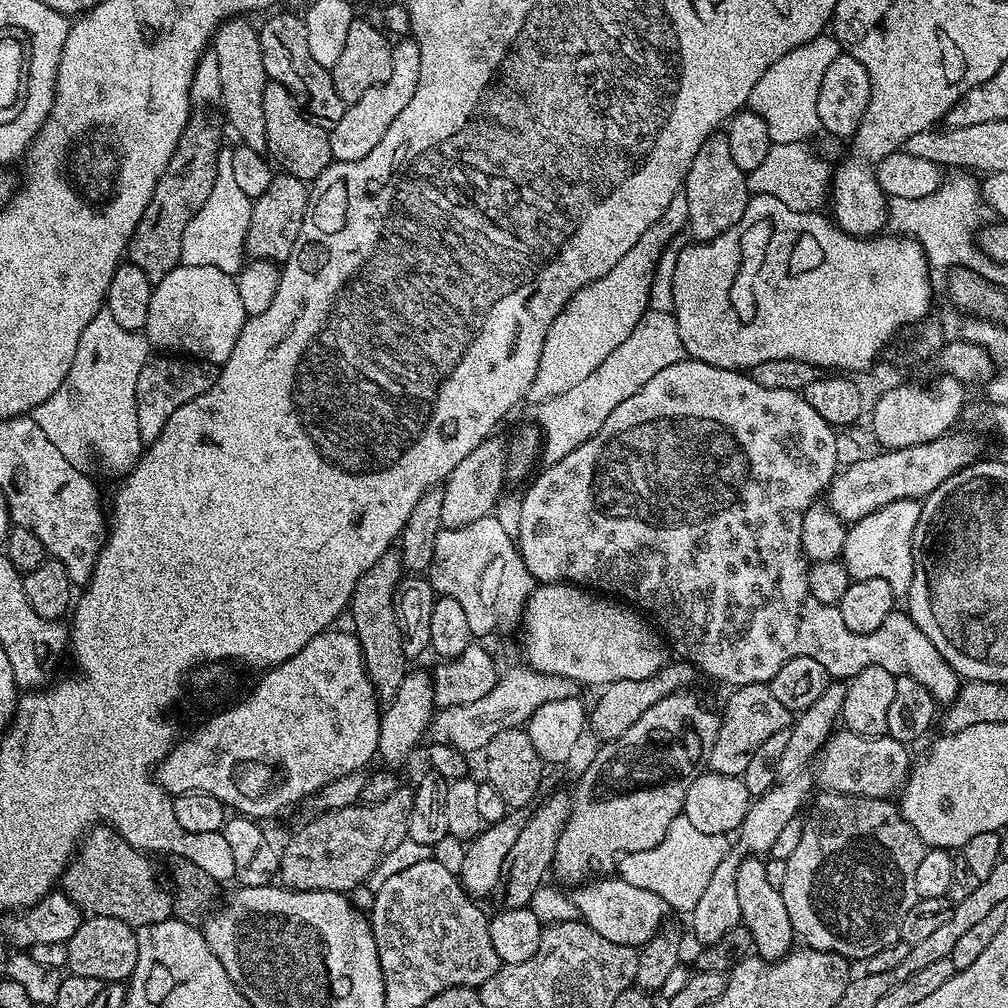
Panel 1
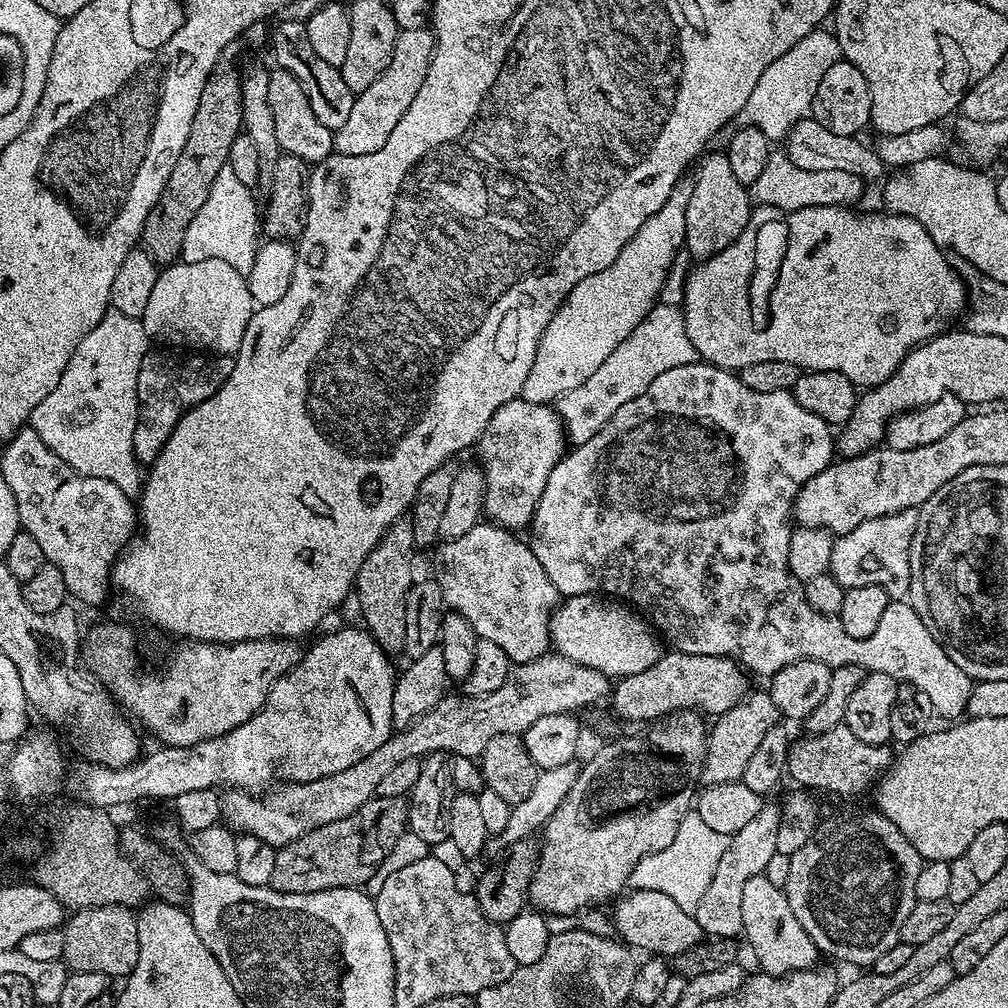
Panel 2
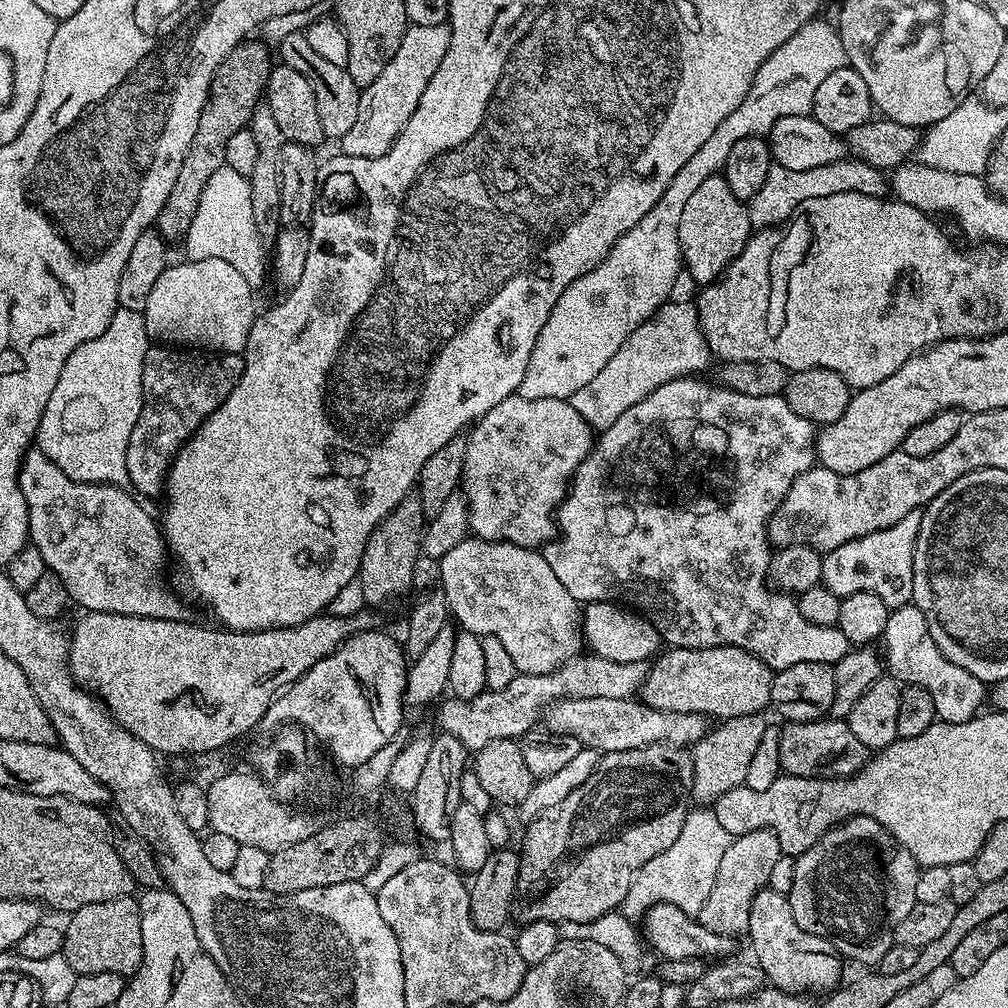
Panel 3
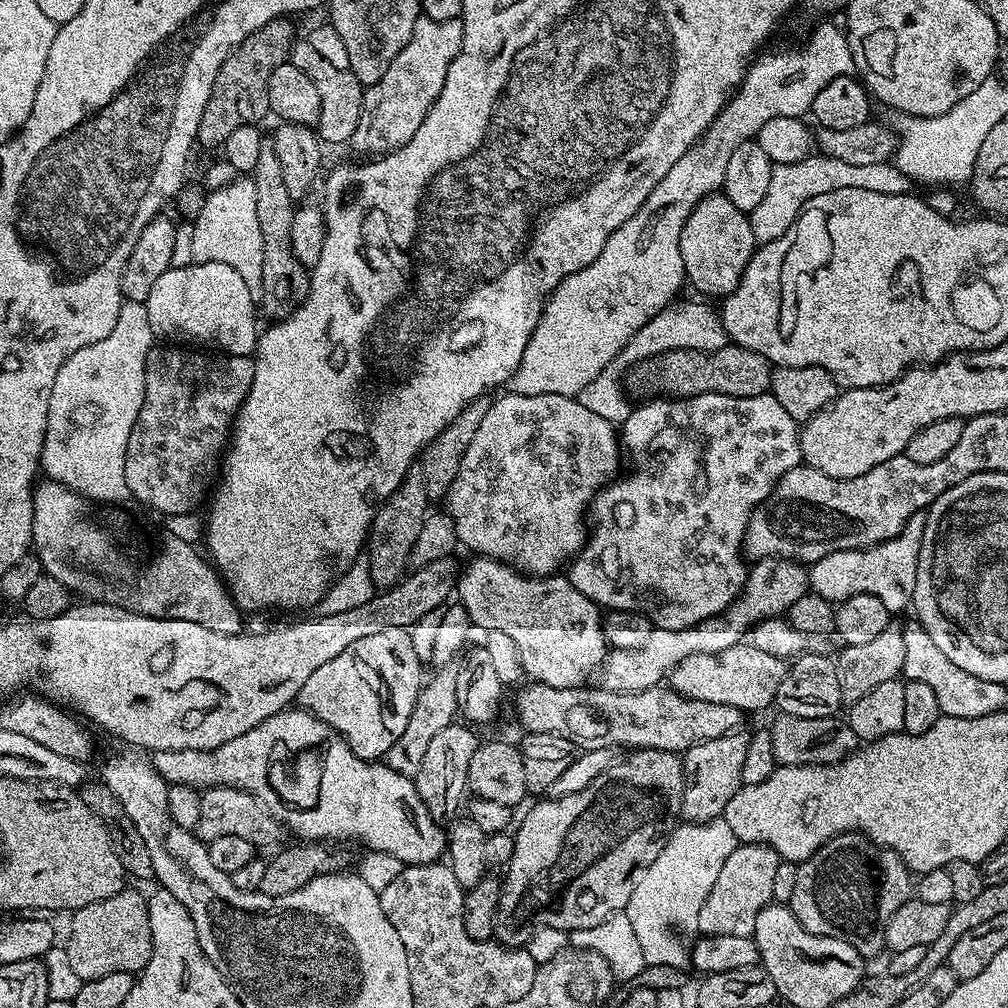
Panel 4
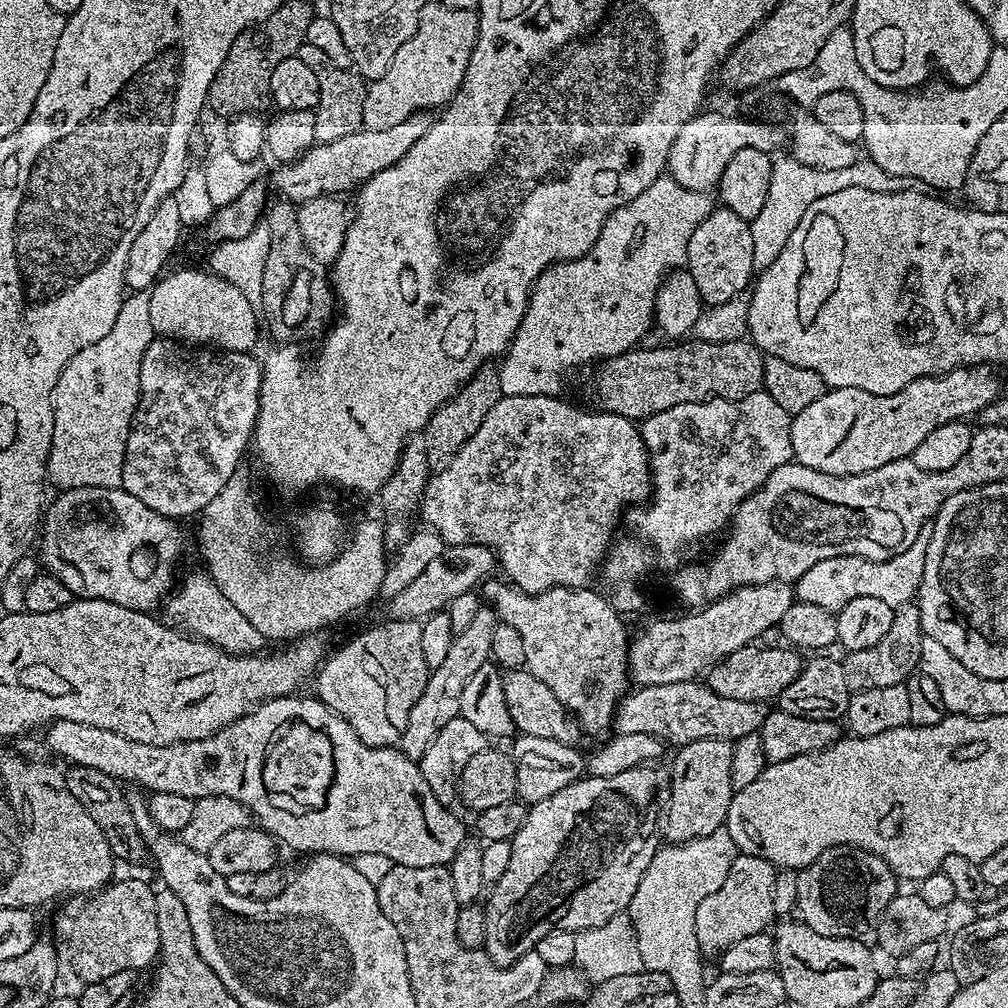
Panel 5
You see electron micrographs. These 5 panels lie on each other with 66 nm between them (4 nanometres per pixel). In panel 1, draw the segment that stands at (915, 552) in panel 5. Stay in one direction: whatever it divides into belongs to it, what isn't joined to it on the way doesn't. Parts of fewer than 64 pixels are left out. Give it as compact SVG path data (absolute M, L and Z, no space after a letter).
M918 500L890 502L890 506L882 506L882 510L874 514L866 514L866 518L855 521L848 528L842 563L853 580L886 578L893 592L907 593L910 582L914 578L912 543L920 517L920 505L921 501Z

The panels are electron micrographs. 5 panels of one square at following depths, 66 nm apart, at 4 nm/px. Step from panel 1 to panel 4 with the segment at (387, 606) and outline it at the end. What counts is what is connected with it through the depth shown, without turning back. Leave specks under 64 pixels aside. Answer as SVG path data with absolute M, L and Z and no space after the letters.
M413 466L404 475L398 490L394 490L394 494L390 494L390 498L377 508L376 517L372 519L372 526L368 530L366 563L377 589L383 590L399 584L409 571L412 551L422 531L422 522L430 515L428 507L430 501L424 475L419 466Z

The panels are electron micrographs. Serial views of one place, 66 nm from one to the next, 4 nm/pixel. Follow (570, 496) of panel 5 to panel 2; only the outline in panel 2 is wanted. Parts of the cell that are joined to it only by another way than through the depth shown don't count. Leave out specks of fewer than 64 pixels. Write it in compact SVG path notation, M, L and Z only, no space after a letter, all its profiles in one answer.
M519 398L506 402L494 410L494 418L490 418L488 429L480 436L474 452L480 455L478 467L484 474L484 509L487 519L499 528L509 530L527 529L532 522L532 515L538 506L538 498L542 498L542 490L546 490L546 478L550 478L550 470L565 456L566 433L560 414L552 404L526 402Z

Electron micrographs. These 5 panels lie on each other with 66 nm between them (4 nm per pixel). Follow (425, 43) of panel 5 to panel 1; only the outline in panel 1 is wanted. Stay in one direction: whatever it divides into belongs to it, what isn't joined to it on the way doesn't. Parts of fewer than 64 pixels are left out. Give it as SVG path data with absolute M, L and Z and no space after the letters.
M400 38L392 44L390 58L390 78L362 94L358 102L347 105L342 114L342 122L338 122L330 130L330 150L333 161L354 162L366 158L378 142L382 142L382 134L390 130L390 122L402 114L402 109L414 98L414 90L418 86L420 73L420 48L411 38Z

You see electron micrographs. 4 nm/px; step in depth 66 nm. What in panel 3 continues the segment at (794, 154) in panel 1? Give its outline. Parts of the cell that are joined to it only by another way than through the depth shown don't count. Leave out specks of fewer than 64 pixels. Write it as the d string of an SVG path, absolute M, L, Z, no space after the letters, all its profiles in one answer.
M845 158L838 162L830 162L830 166L814 166L814 170L786 170L786 166L773 163L766 174L766 182L762 182L762 190L758 190L758 194L754 194L754 198L747 201L746 207L753 229L759 230L769 226L779 226L791 220L796 208L810 198L826 198L826 194L866 194L887 197L889 192L890 184L885 173L881 169L870 166L865 160Z

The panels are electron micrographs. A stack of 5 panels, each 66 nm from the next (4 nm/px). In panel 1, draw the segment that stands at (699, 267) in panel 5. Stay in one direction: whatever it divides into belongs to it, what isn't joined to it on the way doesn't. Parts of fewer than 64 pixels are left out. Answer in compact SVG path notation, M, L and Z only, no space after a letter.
M713 134L706 138L706 142L702 142L702 147L698 149L698 154L694 154L694 162L684 179L682 195L688 203L687 231L693 241L713 240L715 236L730 230L730 226L734 226L738 218L742 218L750 195L748 178L734 163L727 135Z

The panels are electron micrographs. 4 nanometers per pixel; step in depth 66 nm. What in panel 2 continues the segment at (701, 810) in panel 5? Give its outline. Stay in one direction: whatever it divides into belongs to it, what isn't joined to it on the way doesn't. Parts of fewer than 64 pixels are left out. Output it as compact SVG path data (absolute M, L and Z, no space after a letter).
M767 691L755 692L745 696L742 702L738 702L738 706L715 717L713 724L716 725L711 725L708 742L704 745L702 780L705 785L743 781L746 762L750 762L750 757L762 743L762 737L770 731L770 726L774 726L781 719L771 695Z

